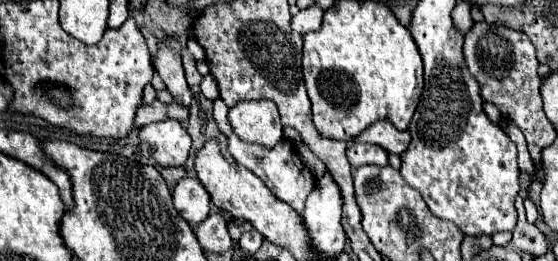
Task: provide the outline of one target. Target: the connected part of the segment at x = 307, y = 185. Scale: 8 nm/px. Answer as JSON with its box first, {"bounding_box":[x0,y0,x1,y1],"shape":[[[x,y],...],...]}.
{"bounding_box":[213,99,315,211],"shape":[[[215,99],[215,105],[213,105],[213,119],[215,123],[219,125],[219,131],[227,137],[229,141],[229,153],[233,155],[235,163],[237,165],[243,165],[247,167],[249,171],[253,171],[269,189],[275,197],[279,197],[281,201],[289,203],[295,211],[303,211],[305,207],[305,199],[307,195],[313,191],[315,187],[315,175],[311,173],[309,167],[303,165],[303,161],[299,159],[299,155],[295,153],[295,149],[291,149],[291,141],[289,139],[281,139],[275,147],[267,149],[267,147],[261,147],[261,145],[251,145],[251,143],[245,143],[241,141],[233,131],[231,131],[231,125],[229,125],[229,107],[221,101],[221,99]]]}

